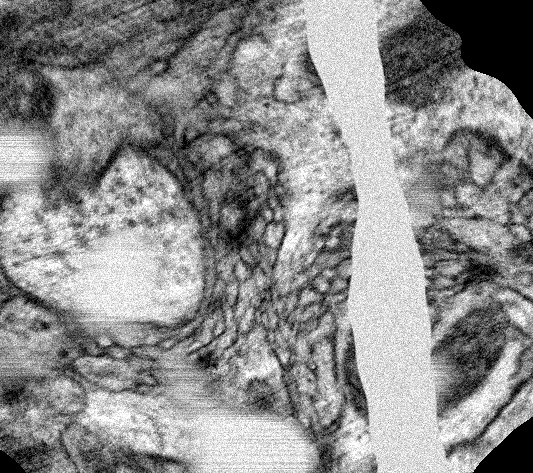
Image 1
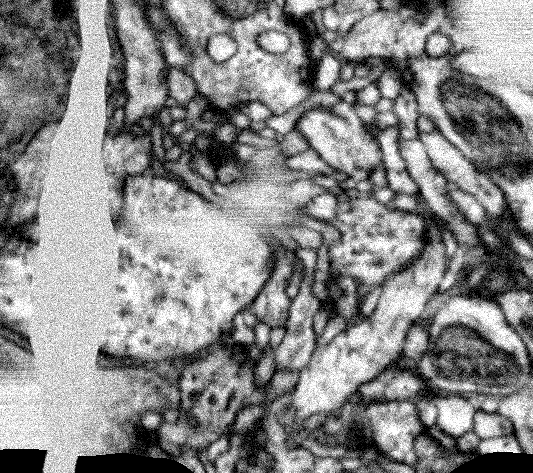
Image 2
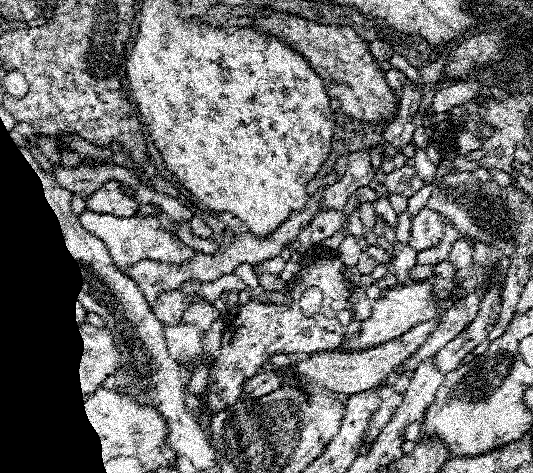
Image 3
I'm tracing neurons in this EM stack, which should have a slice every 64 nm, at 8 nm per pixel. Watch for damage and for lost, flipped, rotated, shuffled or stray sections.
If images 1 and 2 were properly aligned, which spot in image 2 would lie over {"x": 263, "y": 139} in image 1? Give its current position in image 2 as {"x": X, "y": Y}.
{"x": 221, "y": 103}

